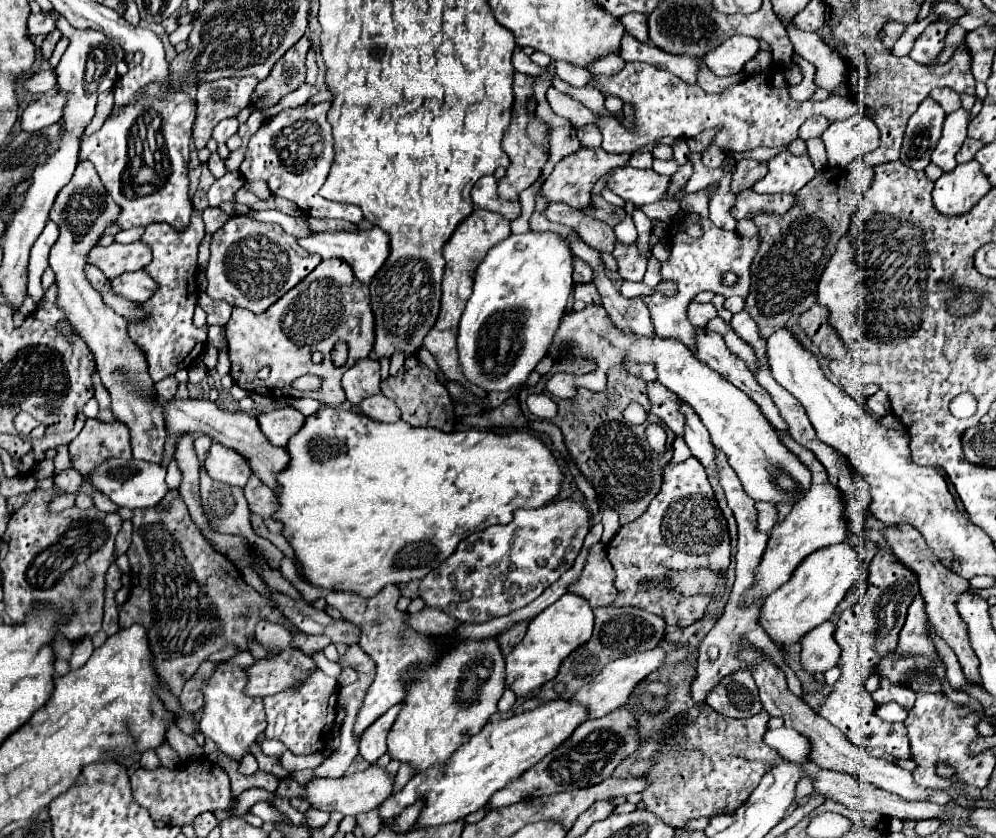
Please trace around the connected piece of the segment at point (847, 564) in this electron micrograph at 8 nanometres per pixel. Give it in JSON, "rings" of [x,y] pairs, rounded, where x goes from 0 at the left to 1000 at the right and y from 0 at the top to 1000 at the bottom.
{"rings":[[[849,647],[841,652],[833,652],[829,656],[819,656],[805,671],[805,675],[795,685],[795,690],[783,699],[781,706],[773,709],[767,721],[763,723],[761,745],[769,752],[775,766],[783,771],[793,771],[805,764],[815,749],[823,747],[825,742],[833,740],[837,726],[847,714],[851,702],[865,687],[865,671],[857,654]]]}

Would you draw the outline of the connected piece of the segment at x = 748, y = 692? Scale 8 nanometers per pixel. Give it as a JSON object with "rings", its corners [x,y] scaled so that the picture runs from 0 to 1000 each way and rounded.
{"rings":[[[739,802],[729,807],[723,819],[713,826],[709,840],[715,842],[721,852],[733,857],[753,857],[765,850],[761,819],[753,802]]]}

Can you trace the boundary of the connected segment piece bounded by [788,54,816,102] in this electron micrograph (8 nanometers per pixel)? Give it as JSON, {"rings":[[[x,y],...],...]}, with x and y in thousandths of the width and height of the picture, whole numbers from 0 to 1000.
{"rings":[[[801,64],[795,67],[795,74],[805,84],[807,95],[805,95],[801,103],[793,103],[793,105],[791,105],[793,117],[795,117],[795,119],[801,119],[801,122],[803,122],[803,119],[811,119],[811,117],[817,112],[817,107],[819,107],[819,103],[817,103],[817,79],[815,79],[813,74],[805,72]]]}

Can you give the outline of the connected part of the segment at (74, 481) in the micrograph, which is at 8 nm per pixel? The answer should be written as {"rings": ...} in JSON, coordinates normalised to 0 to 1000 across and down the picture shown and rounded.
{"rings":[[[66,561],[58,568],[54,568],[54,575],[66,587],[66,589],[78,589],[82,580],[82,566],[76,561]]]}

